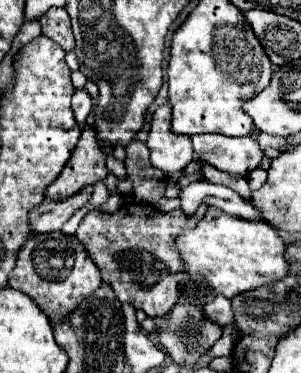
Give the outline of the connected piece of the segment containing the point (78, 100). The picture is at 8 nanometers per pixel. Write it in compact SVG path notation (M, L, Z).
M81 88L81 90L77 90L73 94L73 112L75 112L75 120L79 124L83 124L87 114L91 112L91 96L89 96L89 92L85 88Z

